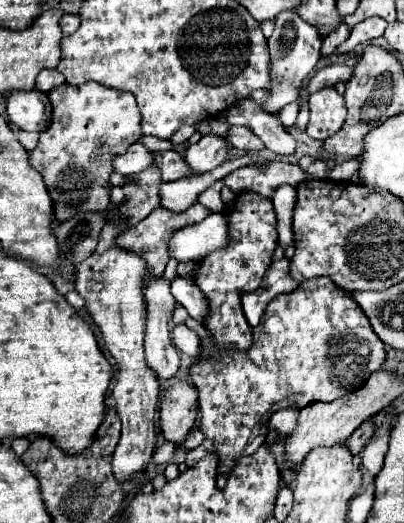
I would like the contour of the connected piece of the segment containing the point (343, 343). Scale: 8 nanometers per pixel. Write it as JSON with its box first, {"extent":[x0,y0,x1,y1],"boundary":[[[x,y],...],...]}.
{"extent":[186,277,384,489],"boundary":[[[316,277],[312,281],[304,281],[294,293],[288,293],[288,295],[278,295],[266,309],[264,313],[264,319],[262,323],[254,329],[254,343],[250,347],[250,351],[218,351],[214,359],[206,359],[206,361],[196,361],[192,367],[190,367],[190,383],[198,389],[198,407],[200,407],[200,413],[202,413],[202,421],[200,421],[200,431],[204,433],[204,441],[188,451],[186,455],[186,465],[192,467],[196,465],[206,453],[216,453],[218,455],[218,489],[226,487],[226,479],[228,479],[228,473],[232,471],[234,463],[244,455],[246,447],[250,445],[250,439],[252,437],[258,437],[260,433],[266,433],[268,431],[268,417],[274,413],[274,411],[280,411],[282,407],[308,407],[310,403],[316,403],[316,401],[324,401],[324,403],[330,403],[342,395],[348,395],[348,389],[356,391],[358,387],[362,387],[362,383],[366,383],[366,379],[378,371],[384,363],[384,343],[378,339],[378,335],[372,331],[370,327],[370,321],[366,319],[364,311],[358,307],[358,303],[346,293],[342,291],[340,287],[336,287],[330,279],[326,277]]]}

